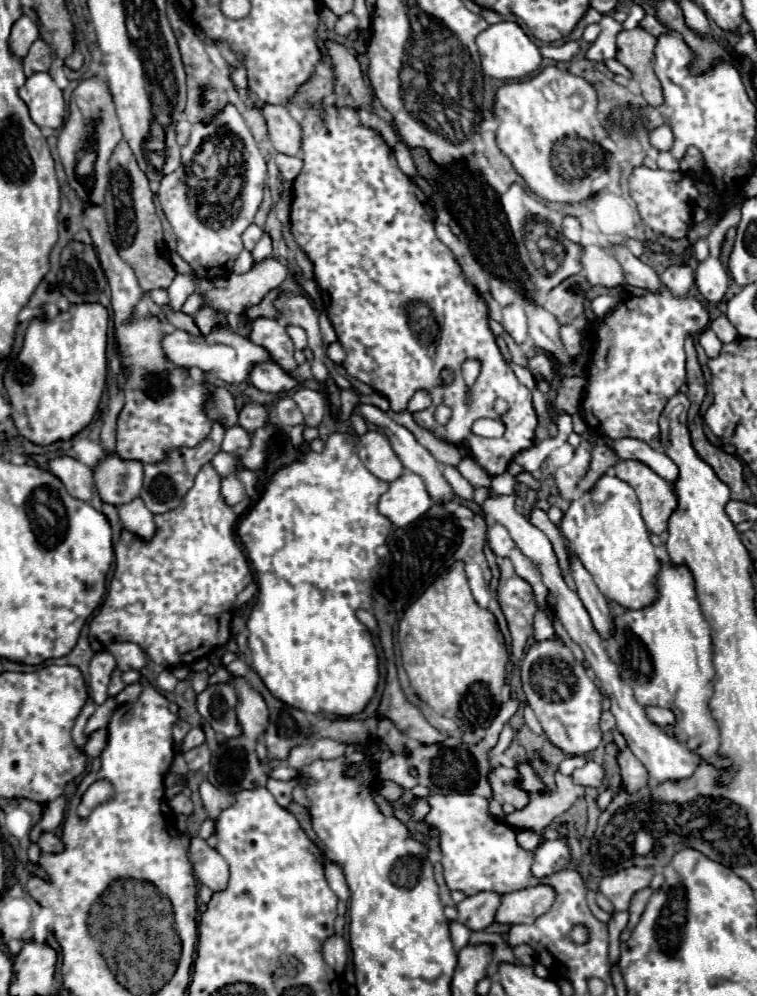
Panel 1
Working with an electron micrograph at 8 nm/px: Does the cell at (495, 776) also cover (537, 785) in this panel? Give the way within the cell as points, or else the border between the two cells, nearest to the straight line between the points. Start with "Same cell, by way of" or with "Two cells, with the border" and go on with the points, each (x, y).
Two cells, with the border (516, 768), (521, 773), (522, 776), (522, 780), (520, 783), (521, 788), (528, 790), (530, 792), (530, 795), (532, 795)

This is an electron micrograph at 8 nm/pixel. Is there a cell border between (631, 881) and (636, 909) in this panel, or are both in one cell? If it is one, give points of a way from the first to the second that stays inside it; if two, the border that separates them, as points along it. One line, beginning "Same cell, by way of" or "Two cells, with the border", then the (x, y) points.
Two cells, with the border (628, 911), (633, 896), (637, 892), (639, 892), (639, 890), (644, 890), (645, 888), (649, 887)

